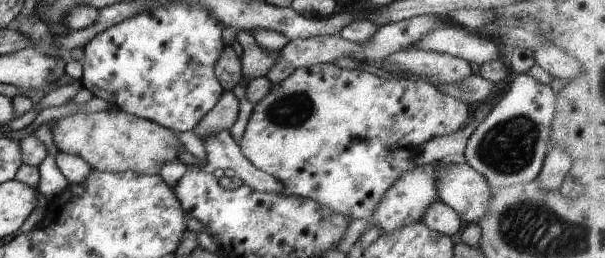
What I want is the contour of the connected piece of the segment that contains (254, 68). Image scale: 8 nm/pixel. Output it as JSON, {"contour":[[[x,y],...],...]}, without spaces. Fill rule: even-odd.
{"contour":[[[236,32],[236,42],[242,45],[241,78],[248,83],[254,82],[268,71],[270,65],[278,59],[278,51],[264,51],[254,41],[250,33]]]}

